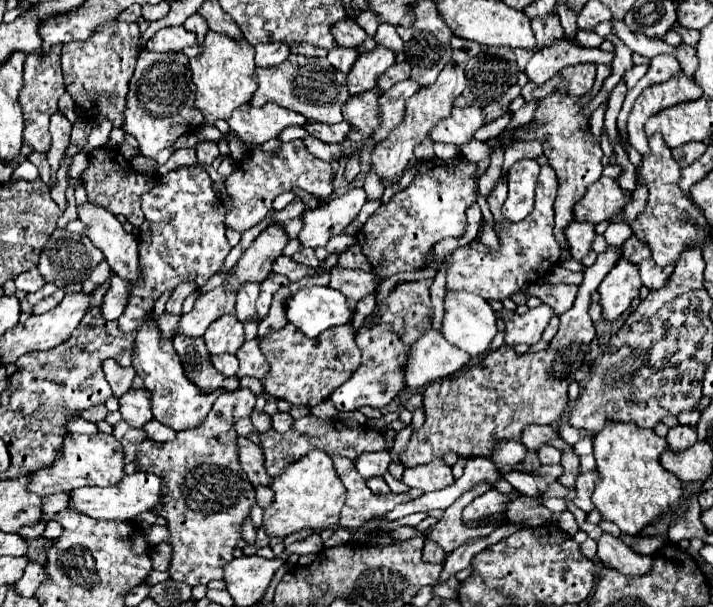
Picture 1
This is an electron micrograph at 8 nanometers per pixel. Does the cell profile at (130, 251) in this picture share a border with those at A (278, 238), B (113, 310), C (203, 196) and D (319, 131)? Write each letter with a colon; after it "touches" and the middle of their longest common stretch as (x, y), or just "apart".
A: apart
B: touches (120, 277)
C: touches (137, 260)
D: apart

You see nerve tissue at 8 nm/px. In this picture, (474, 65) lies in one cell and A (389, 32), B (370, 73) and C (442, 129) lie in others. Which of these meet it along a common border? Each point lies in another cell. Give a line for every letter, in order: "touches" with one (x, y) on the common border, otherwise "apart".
A: apart
B: apart
C: touches (468, 106)

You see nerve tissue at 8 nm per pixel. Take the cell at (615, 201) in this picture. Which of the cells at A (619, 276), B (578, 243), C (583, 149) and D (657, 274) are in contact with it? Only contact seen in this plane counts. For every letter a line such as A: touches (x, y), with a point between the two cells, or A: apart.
A: apart
B: touches (584, 222)
C: touches (583, 195)
D: apart

